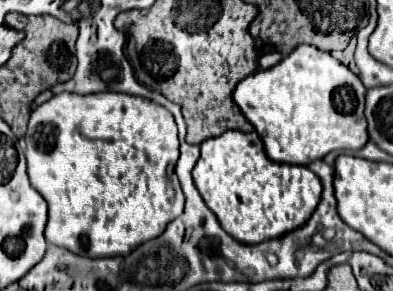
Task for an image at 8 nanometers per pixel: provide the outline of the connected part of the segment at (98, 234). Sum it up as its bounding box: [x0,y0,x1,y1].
[25,93,185,259]

